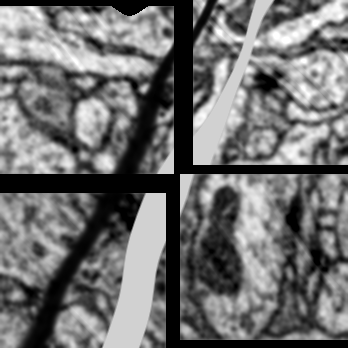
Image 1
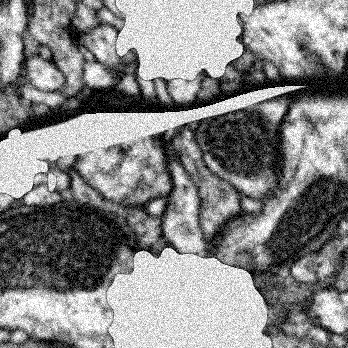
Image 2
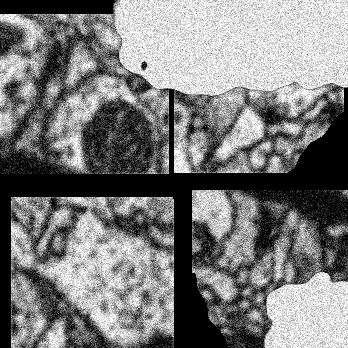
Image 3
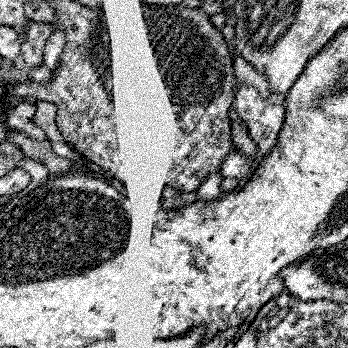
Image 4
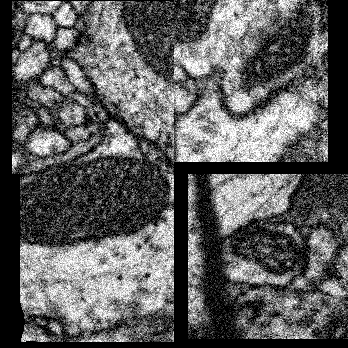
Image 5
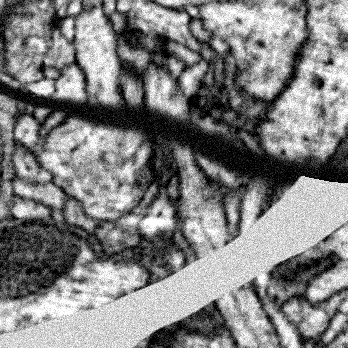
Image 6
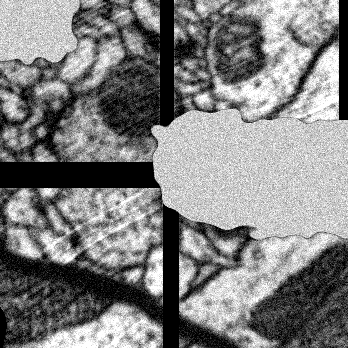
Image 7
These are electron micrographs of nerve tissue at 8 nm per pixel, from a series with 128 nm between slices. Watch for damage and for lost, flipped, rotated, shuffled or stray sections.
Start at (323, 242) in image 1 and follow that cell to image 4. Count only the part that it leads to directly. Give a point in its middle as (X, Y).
(244, 75)

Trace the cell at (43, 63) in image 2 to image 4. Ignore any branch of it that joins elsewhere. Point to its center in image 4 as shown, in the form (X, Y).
(4, 39)

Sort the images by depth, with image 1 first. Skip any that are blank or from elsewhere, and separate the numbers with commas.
1, 3, 6, 2, 7, 4, 5

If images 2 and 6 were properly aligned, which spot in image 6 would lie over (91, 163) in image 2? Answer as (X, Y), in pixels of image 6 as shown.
(70, 165)

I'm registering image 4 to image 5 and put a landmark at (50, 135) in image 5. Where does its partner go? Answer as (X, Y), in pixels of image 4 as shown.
(7, 167)

